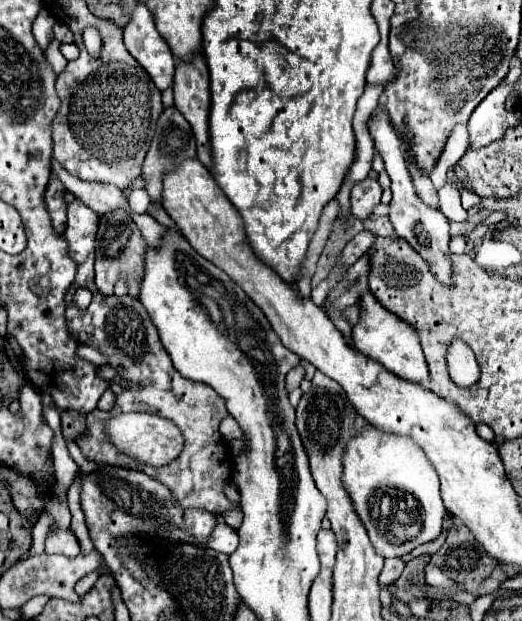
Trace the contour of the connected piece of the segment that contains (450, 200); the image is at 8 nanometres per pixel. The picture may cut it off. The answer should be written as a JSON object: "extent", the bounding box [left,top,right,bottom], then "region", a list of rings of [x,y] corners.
{"extent":[437,184,467,220],"region":[[[445,184],[443,188],[437,190],[439,196],[439,212],[443,212],[449,220],[467,220],[467,210],[461,206],[461,192]]]}

